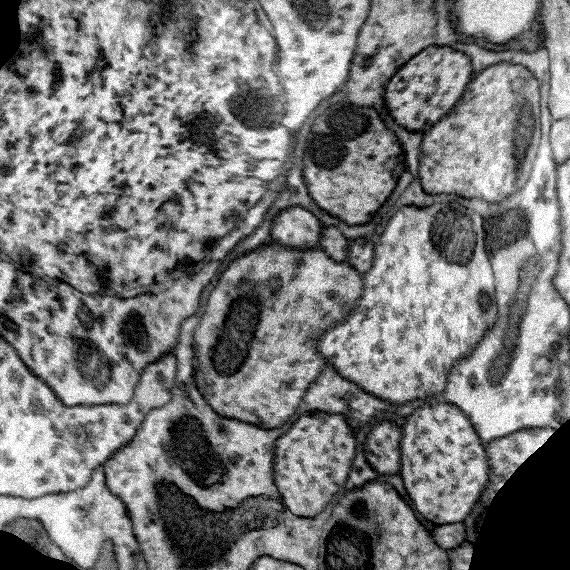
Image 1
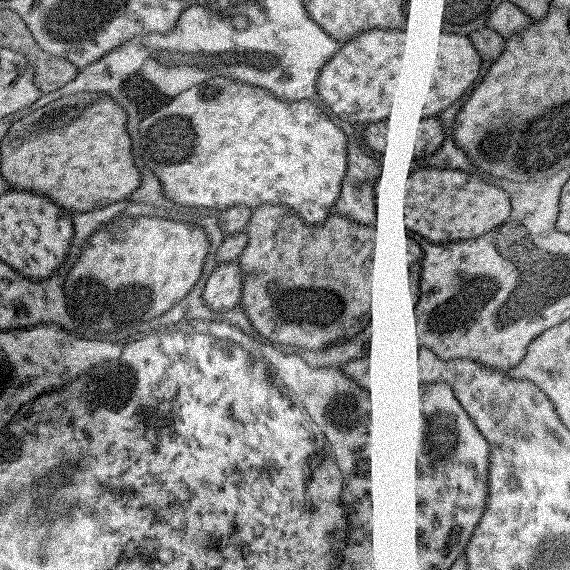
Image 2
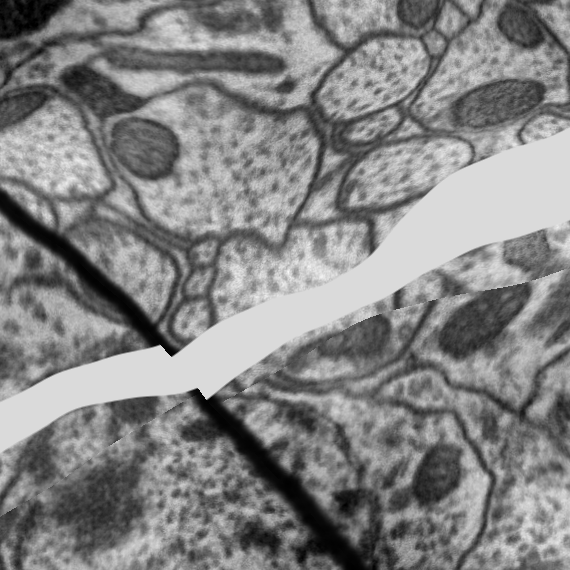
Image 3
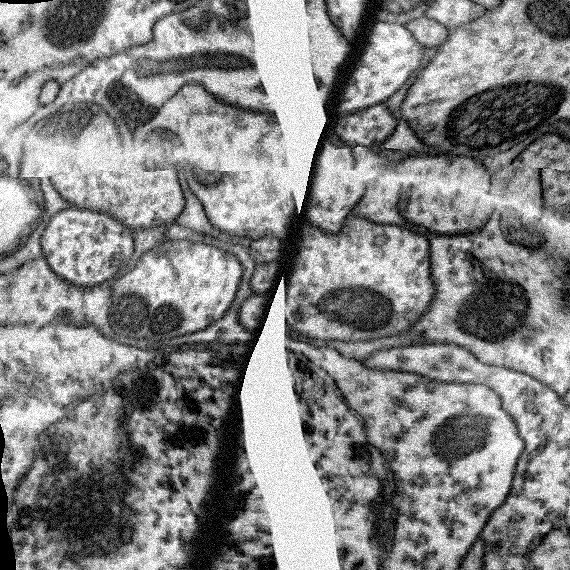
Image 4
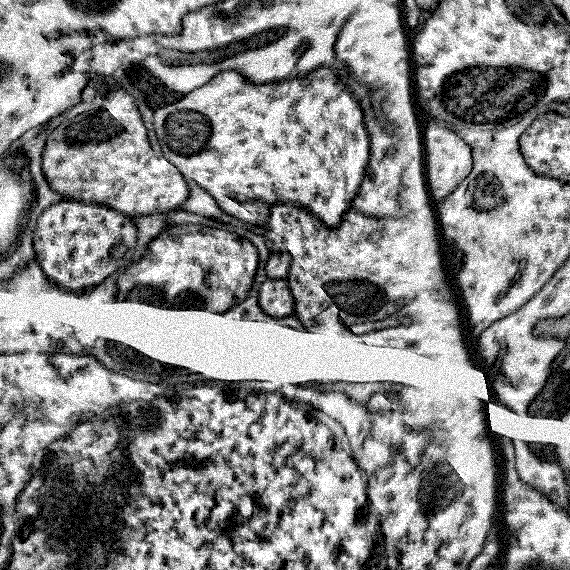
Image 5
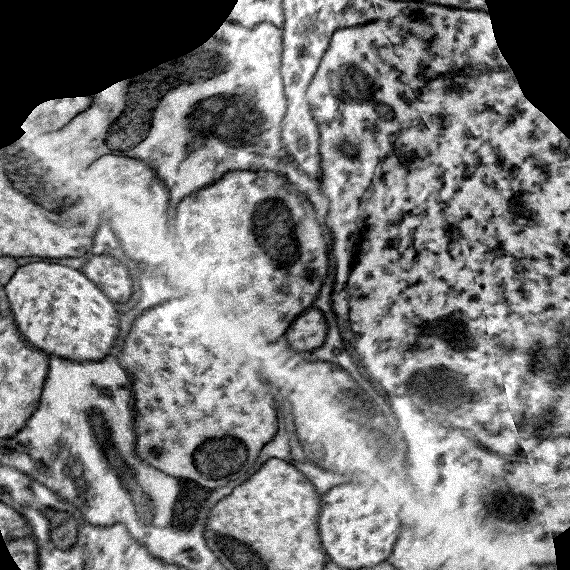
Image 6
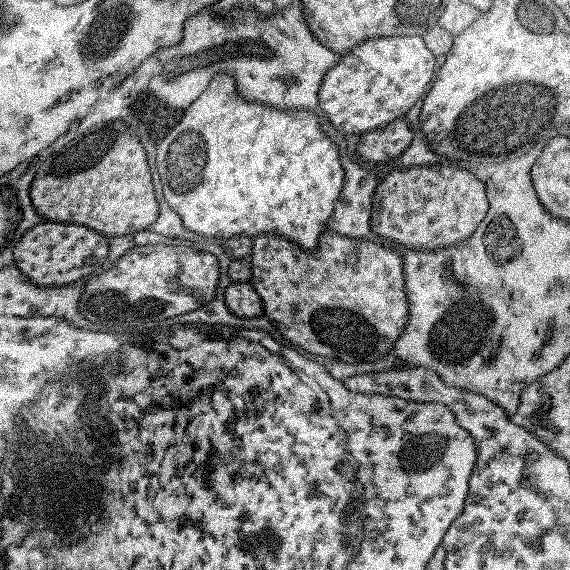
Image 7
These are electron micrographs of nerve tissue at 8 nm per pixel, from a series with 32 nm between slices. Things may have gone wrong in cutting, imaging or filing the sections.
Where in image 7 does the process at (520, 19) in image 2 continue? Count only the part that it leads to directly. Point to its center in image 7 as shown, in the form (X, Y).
(457, 17)

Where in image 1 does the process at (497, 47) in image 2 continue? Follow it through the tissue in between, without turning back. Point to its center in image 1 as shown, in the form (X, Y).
(447, 537)

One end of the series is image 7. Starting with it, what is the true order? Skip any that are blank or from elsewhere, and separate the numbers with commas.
7, 5, 4, 3, 6, 1, 2

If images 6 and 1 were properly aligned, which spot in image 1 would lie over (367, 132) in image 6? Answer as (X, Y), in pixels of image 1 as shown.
(112, 321)

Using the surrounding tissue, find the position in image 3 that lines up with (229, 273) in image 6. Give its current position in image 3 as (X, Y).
(288, 265)

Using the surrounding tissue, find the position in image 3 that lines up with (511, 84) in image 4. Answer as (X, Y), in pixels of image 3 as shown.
(492, 83)

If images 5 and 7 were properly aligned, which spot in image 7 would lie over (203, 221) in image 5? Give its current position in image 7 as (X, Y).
(168, 240)

